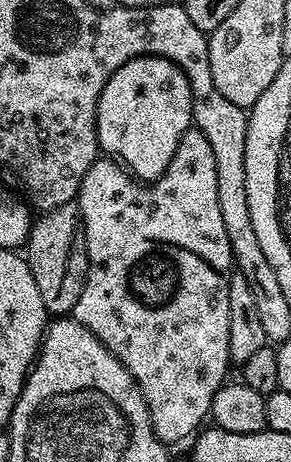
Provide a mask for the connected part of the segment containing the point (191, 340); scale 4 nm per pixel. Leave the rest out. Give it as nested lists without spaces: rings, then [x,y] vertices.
[[[197,129],[186,131],[177,145],[177,153],[173,153],[173,161],[169,161],[169,169],[165,169],[159,179],[150,181],[136,179],[114,158],[96,158],[89,173],[85,173],[81,181],[77,202],[85,229],[87,280],[85,289],[81,289],[81,297],[77,297],[73,317],[97,336],[125,365],[125,369],[129,369],[129,373],[143,391],[157,438],[165,445],[179,443],[182,439],[190,440],[204,426],[203,418],[206,420],[210,416],[213,397],[228,378],[227,367],[232,366],[229,357],[229,285],[233,274],[233,260],[229,233],[225,233],[225,220],[221,218],[221,204],[217,201],[217,161],[213,161],[213,148],[209,146],[205,133]]]

